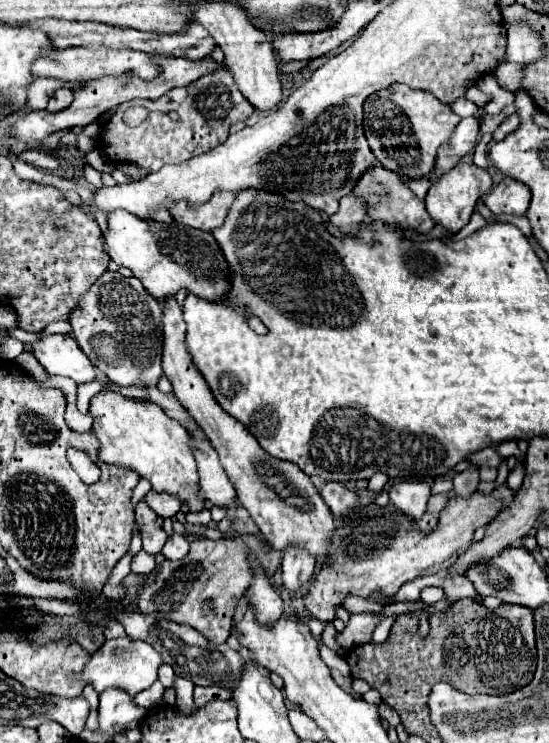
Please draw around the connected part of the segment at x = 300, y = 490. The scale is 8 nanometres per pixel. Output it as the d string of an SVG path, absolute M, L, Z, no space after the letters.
M168 298L168 302L160 302L160 306L162 306L162 324L164 324L164 330L162 330L164 332L164 352L162 352L164 376L172 382L174 394L180 400L180 404L188 410L188 414L210 438L214 450L220 456L220 464L224 466L230 482L234 484L238 492L238 502L248 510L248 514L258 524L264 538L276 550L284 552L288 546L306 548L318 560L326 562L328 560L326 552L330 550L330 534L336 528L332 522L332 512L328 510L328 506L324 506L324 500L320 498L310 476L304 474L292 462L272 458L264 448L258 446L256 438L248 434L244 424L236 422L236 418L232 418L228 412L220 408L220 404L216 404L212 392L208 390L208 384L204 382L204 376L200 374L200 370L196 370L192 356L184 348L186 324L182 320L182 310L176 298Z

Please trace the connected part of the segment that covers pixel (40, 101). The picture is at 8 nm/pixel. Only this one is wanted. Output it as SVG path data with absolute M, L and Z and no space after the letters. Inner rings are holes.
M38 78L28 88L28 104L26 106L34 108L34 110L44 110L48 104L48 98L52 98L52 94L58 88L68 88L74 92L80 86L86 86L86 82L64 82L58 78Z

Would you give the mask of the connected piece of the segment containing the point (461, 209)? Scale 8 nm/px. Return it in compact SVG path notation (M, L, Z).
M458 162L452 170L448 170L446 174L442 174L428 190L426 194L426 210L432 214L432 218L444 226L450 232L458 232L460 228L464 228L474 212L474 206L478 202L480 196L484 196L492 186L492 178L486 170L474 166L472 162Z

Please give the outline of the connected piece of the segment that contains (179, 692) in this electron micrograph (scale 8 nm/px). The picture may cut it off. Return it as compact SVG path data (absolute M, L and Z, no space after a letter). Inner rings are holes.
M176 678L174 690L176 690L176 708L184 714L192 714L196 710L196 706L192 706L192 682L188 682L186 678Z

